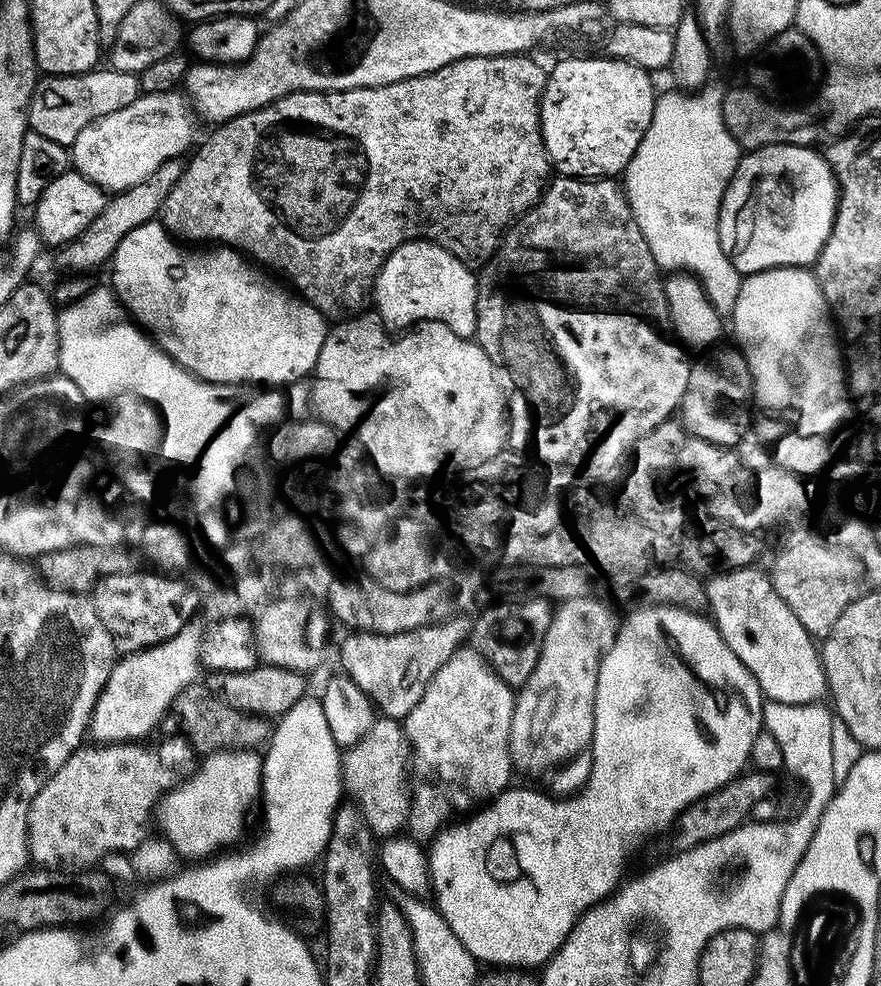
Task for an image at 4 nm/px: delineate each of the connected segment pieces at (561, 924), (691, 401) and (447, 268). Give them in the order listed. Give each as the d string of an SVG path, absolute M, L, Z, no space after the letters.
M636 608L629 612L632 613L625 620L623 617L616 640L602 658L598 670L598 686L594 694L594 734L590 745L593 766L584 787L575 795L565 795L561 798L547 791L535 792L532 788L509 786L495 800L489 800L479 810L464 818L469 820L461 819L441 828L431 841L432 849L427 849L428 879L431 895L436 895L436 908L442 918L450 922L450 930L458 934L458 942L462 942L462 946L466 946L466 950L470 950L470 954L481 965L536 970L547 964L552 955L564 945L564 937L568 936L573 926L579 922L581 914L616 891L625 875L623 872L628 864L628 855L647 836L652 836L663 828L664 831L671 829L677 816L685 812L695 800L701 800L706 794L730 782L745 771L749 763L750 746L754 746L754 738L758 738L762 731L765 701L754 674L750 674L750 670L742 666L738 654L734 654L734 650L726 646L715 623L707 615L688 612L684 608Z
M739 347L719 348L712 350L717 352L707 353L708 360L692 365L682 405L682 423L697 440L736 446L744 431L750 428L750 393L754 388L754 378L748 369L748 357Z
M413 240L396 247L380 268L373 284L372 302L391 333L403 332L421 321L440 321L460 337L473 339L478 284L475 271L447 248L432 241Z

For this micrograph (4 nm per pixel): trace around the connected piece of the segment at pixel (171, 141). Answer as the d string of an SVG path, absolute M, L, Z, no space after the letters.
M179 91L141 94L130 106L122 106L122 110L90 122L74 138L70 145L71 167L109 193L126 190L158 170L162 162L183 157L183 152L193 147L192 135L196 128L192 116L194 120L189 101Z

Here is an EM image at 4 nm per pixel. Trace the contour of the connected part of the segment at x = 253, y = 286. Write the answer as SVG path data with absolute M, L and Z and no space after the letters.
M159 222L143 224L126 238L118 246L118 250L112 255L110 269L112 268L112 281L110 287L116 293L117 300L124 306L124 311L135 323L144 329L149 337L153 336L155 347L161 348L167 359L173 360L178 366L185 368L192 376L197 376L199 380L205 380L211 384L234 384L237 386L267 386L272 390L280 390L285 386L301 383L316 368L318 353L322 351L322 342L326 338L329 325L326 323L320 311L309 304L307 300L291 291L283 292L274 281L271 275L265 274L259 267L254 266L249 257L241 254L235 248L227 246L208 246L205 252L187 252L184 248L179 248L177 241L173 239L167 228Z

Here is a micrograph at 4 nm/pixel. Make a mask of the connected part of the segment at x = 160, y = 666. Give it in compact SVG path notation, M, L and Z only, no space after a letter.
M193 622L172 640L141 652L121 655L92 711L91 739L93 736L97 745L143 741L143 730L136 728L136 704L140 708L149 708L156 724L163 721L178 694L197 683L199 676L196 675L202 672L200 647L204 644L205 631L205 625Z

